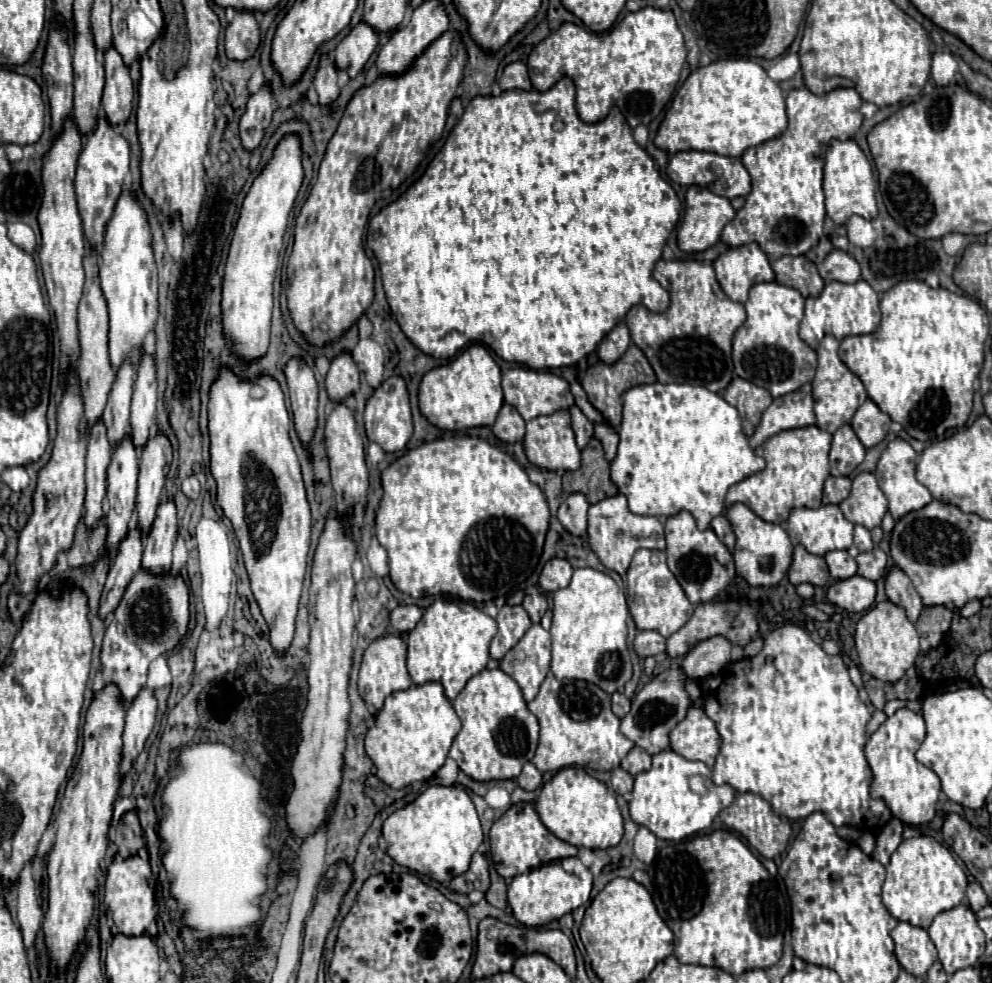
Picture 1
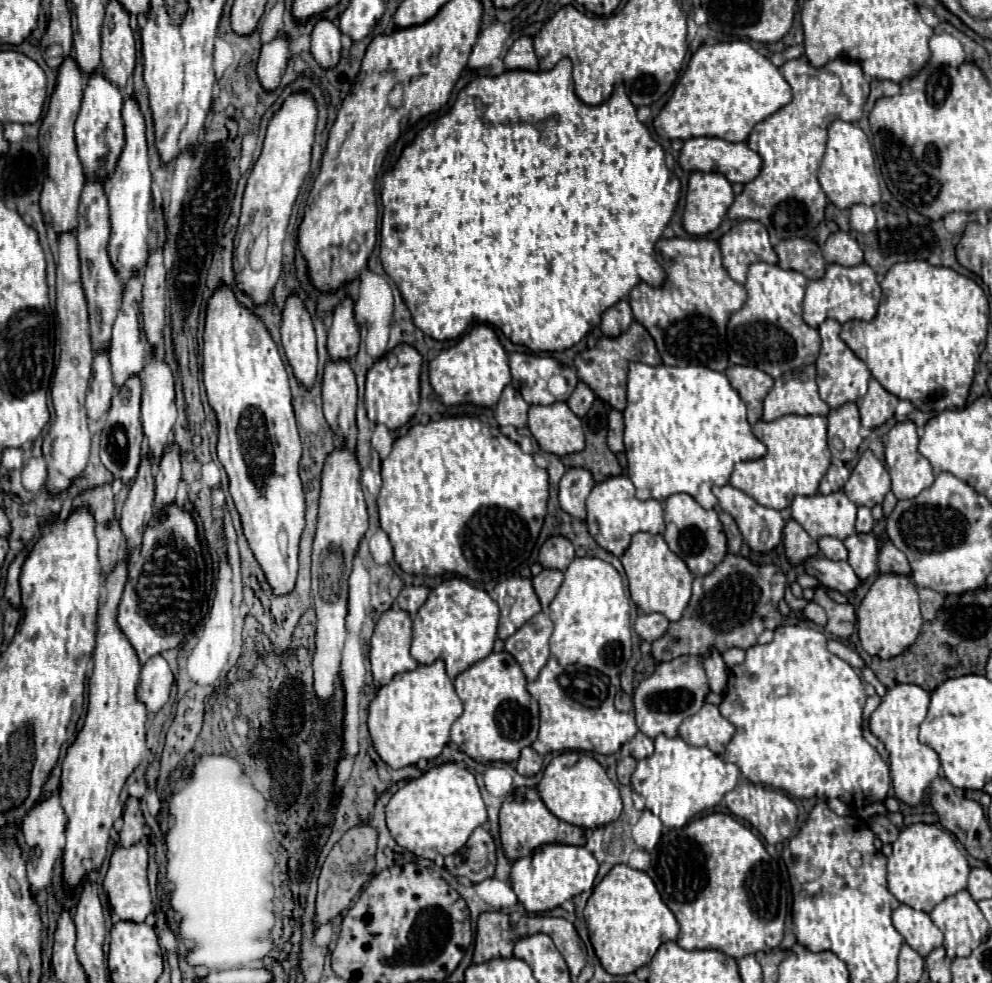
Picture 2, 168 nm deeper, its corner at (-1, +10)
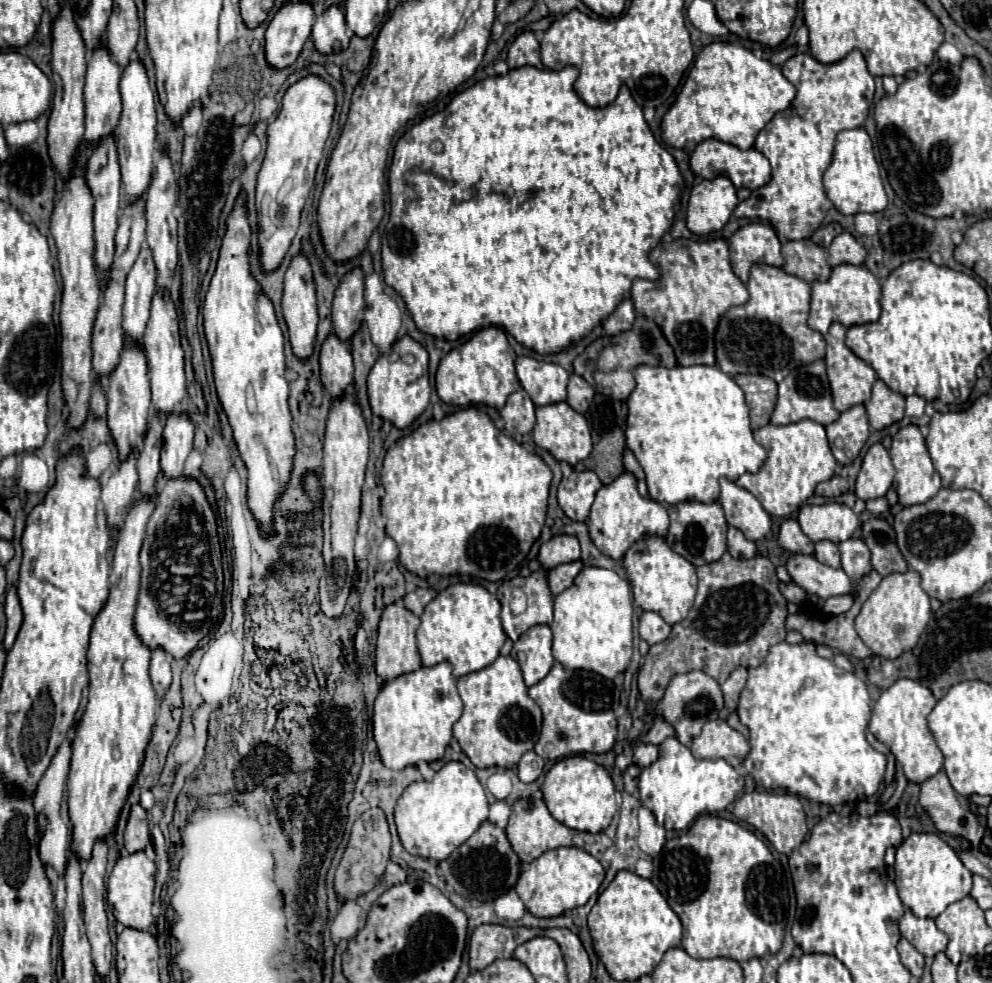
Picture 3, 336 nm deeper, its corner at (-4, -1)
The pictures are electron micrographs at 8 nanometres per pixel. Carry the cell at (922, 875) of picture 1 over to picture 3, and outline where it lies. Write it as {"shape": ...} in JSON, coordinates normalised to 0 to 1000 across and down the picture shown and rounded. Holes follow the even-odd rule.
{"shape":[[[917,848],[903,863],[903,903],[907,916],[925,934],[944,934],[956,920],[974,914],[980,905],[980,887],[970,879],[966,869],[946,848]]]}

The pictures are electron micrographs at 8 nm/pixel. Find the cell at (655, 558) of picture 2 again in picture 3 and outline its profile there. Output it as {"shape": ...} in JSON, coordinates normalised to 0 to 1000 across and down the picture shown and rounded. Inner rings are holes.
{"shape":[[[653,547],[637,553],[629,566],[629,578],[637,596],[639,612],[647,621],[665,625],[675,637],[694,627],[702,604],[702,578],[694,570],[677,562],[669,547]]]}

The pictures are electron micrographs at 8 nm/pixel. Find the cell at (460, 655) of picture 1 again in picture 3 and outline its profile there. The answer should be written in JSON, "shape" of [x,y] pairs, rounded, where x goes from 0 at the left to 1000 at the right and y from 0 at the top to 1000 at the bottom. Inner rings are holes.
{"shape":[[[482,594],[452,596],[429,616],[423,631],[425,635],[419,649],[425,678],[454,673],[458,690],[466,690],[494,678],[510,653],[510,645],[504,635],[504,612]]]}

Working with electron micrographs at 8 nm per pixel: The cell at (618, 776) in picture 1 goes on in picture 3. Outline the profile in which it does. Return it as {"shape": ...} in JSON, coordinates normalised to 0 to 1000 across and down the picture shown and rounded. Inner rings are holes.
{"shape":[[[635,777],[635,779],[629,783],[629,787],[627,787],[627,789],[629,789],[629,804],[631,804],[633,808],[641,808],[645,785],[647,785],[647,781],[643,781],[641,777]]]}

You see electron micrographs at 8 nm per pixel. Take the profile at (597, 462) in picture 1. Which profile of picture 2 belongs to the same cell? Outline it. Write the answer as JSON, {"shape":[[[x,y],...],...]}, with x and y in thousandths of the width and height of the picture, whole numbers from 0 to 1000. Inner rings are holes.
{"shape":[[[602,404],[588,430],[592,459],[576,461],[566,467],[572,477],[588,475],[588,477],[596,479],[596,483],[600,485],[602,491],[606,491],[614,485],[620,485],[628,479],[620,461],[616,461],[616,457],[612,455],[612,422],[614,422],[614,418],[616,418],[616,412]]]}

